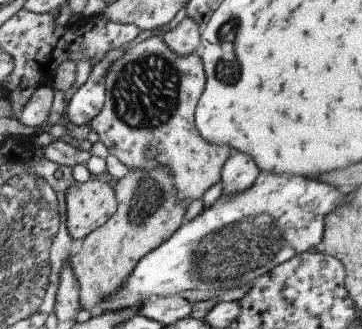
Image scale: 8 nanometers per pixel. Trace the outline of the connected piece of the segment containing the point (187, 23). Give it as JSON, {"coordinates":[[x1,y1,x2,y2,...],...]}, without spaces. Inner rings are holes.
{"coordinates":[[186,16,178,25,164,33,163,40,172,51,186,57,200,45,200,36,201,27,190,16]]}

